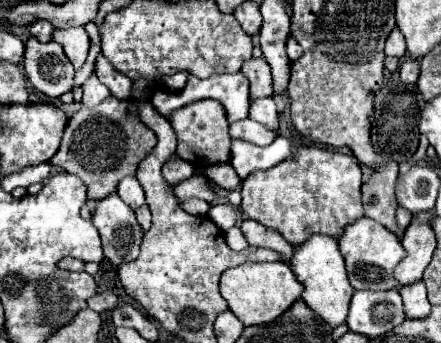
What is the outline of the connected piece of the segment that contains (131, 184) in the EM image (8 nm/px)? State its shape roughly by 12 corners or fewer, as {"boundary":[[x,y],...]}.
{"boundary":[[134,176],[118,184],[120,196],[132,210],[146,204]]}

